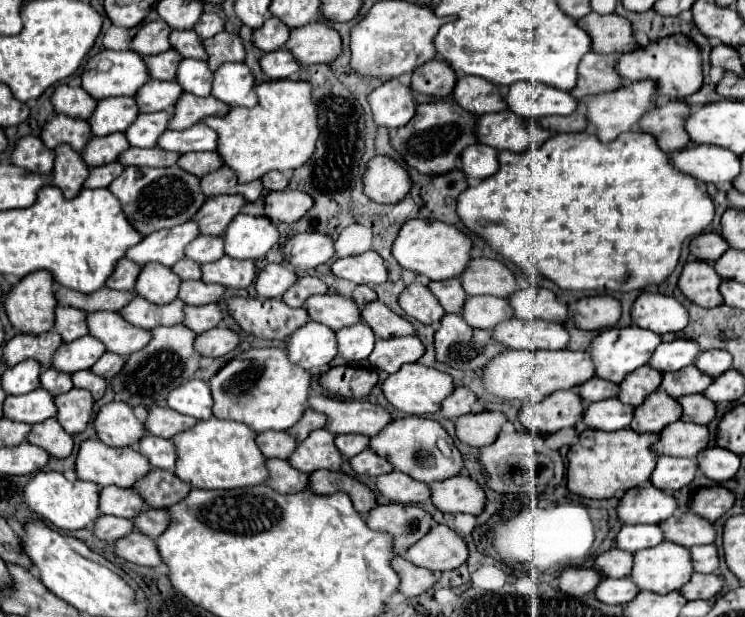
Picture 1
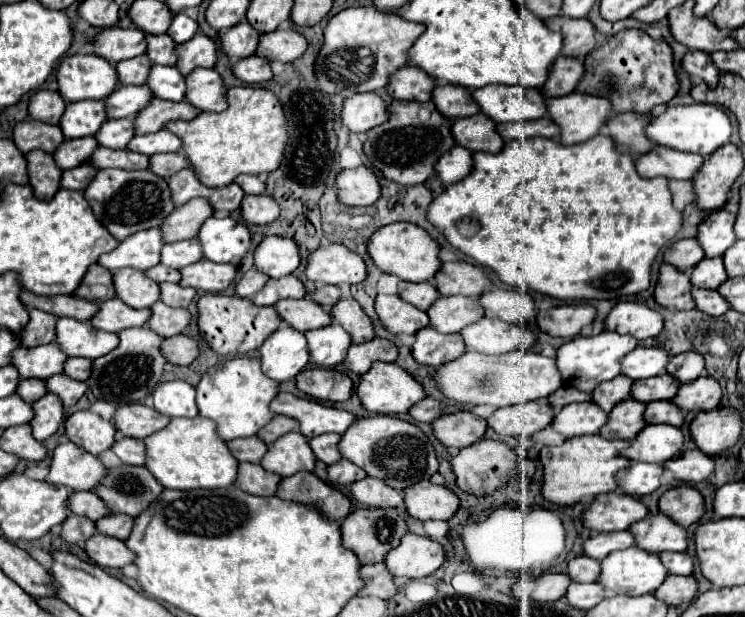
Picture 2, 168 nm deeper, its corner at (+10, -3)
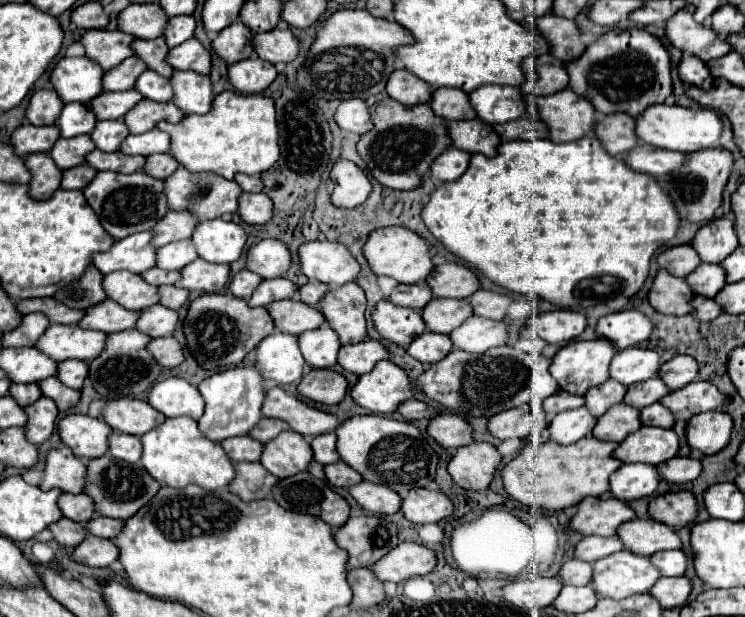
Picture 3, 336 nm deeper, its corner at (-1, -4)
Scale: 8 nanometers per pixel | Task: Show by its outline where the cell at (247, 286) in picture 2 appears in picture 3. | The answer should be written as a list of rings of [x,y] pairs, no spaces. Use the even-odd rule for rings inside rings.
[[[244,269],[244,271],[240,271],[240,273],[236,273],[232,277],[232,281],[230,281],[230,293],[236,295],[236,297],[240,297],[240,299],[248,299],[260,283],[262,283],[262,279],[256,273]]]

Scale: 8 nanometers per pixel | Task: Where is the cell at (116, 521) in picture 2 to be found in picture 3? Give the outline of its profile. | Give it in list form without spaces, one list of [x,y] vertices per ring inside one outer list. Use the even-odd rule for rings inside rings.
[[[94,517],[92,521],[86,523],[88,531],[96,537],[106,537],[106,539],[114,539],[120,535],[120,529],[124,529],[124,521],[122,519],[112,519],[112,517]]]

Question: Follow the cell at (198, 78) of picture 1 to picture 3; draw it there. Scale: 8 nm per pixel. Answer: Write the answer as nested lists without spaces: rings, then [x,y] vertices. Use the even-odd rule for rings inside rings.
[[[144,71],[140,75],[140,81],[136,81],[136,89],[152,101],[172,101],[174,97],[168,77],[162,77],[156,71]]]

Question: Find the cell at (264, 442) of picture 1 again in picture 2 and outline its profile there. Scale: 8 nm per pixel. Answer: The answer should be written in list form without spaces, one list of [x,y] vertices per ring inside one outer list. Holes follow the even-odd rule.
[[[257,436],[229,440],[227,446],[229,446],[231,454],[233,454],[239,462],[259,462],[259,460],[263,458],[263,454],[267,452],[267,444],[263,444]]]

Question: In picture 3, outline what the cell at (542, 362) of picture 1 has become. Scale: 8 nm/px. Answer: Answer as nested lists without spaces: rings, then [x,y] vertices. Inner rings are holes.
[[[508,345],[490,349],[482,355],[454,349],[440,363],[430,365],[430,369],[420,375],[418,383],[430,399],[442,403],[448,409],[458,411],[468,419],[492,417],[500,411],[530,403],[534,397],[542,401],[556,393],[558,381],[548,373],[548,367],[550,359],[546,359],[544,355],[520,353]]]

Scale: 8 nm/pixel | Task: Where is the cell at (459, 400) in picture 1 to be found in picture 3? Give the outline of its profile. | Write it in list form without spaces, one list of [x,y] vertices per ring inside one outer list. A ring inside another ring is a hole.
[[[416,399],[406,401],[406,403],[398,409],[398,413],[400,413],[406,421],[422,419],[422,417],[426,415],[426,411],[428,411],[428,405],[426,405],[426,403],[422,403],[422,401],[416,401]]]

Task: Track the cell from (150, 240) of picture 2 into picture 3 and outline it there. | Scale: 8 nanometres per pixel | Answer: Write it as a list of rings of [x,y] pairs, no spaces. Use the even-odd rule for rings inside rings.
[[[152,231],[134,233],[132,237],[116,241],[108,253],[96,253],[96,257],[92,259],[92,265],[104,275],[120,269],[126,269],[130,273],[144,273],[146,269],[152,269],[156,265],[156,247],[152,245]]]

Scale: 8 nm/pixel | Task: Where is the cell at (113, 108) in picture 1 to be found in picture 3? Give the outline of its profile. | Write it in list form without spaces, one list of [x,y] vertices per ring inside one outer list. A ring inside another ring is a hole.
[[[68,103],[64,105],[56,127],[60,129],[62,137],[76,137],[76,135],[90,135],[96,127],[96,115],[88,103]]]

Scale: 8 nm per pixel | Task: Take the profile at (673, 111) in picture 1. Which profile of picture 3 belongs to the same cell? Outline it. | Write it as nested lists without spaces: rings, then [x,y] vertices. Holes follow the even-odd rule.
[[[628,113],[600,115],[594,133],[604,141],[604,149],[616,157],[626,155],[640,141],[636,135],[636,117]]]

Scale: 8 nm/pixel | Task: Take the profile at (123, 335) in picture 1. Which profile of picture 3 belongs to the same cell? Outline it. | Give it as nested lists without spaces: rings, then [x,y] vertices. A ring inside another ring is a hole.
[[[60,323],[50,325],[50,329],[40,337],[38,343],[38,349],[48,353],[54,361],[66,361],[66,359],[92,361],[104,351],[104,347],[106,347],[106,333]]]

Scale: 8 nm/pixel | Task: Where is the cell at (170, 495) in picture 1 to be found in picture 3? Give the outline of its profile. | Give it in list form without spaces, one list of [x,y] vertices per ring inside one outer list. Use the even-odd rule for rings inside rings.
[[[108,455],[98,457],[88,461],[88,479],[84,493],[90,495],[96,503],[96,509],[104,517],[114,517],[114,519],[130,519],[136,515],[160,489],[160,483],[154,481],[140,463],[126,465],[126,461],[112,459]]]

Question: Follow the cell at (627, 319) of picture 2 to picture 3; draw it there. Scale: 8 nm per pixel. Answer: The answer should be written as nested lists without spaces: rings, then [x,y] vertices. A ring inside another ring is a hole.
[[[636,309],[604,315],[596,325],[596,337],[612,341],[616,349],[644,343],[650,339],[652,331],[654,331],[654,323]]]

